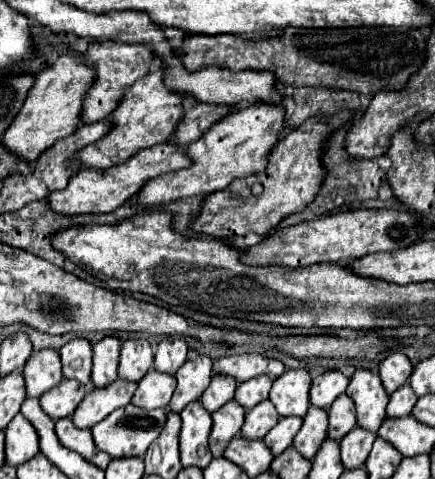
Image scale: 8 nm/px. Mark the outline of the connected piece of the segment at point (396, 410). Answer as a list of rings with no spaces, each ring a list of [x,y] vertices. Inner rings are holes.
[[[405,382],[401,388],[397,388],[391,396],[389,396],[389,404],[387,404],[387,416],[389,418],[401,418],[401,416],[409,416],[411,408],[415,406],[417,396],[411,390],[411,384]]]

